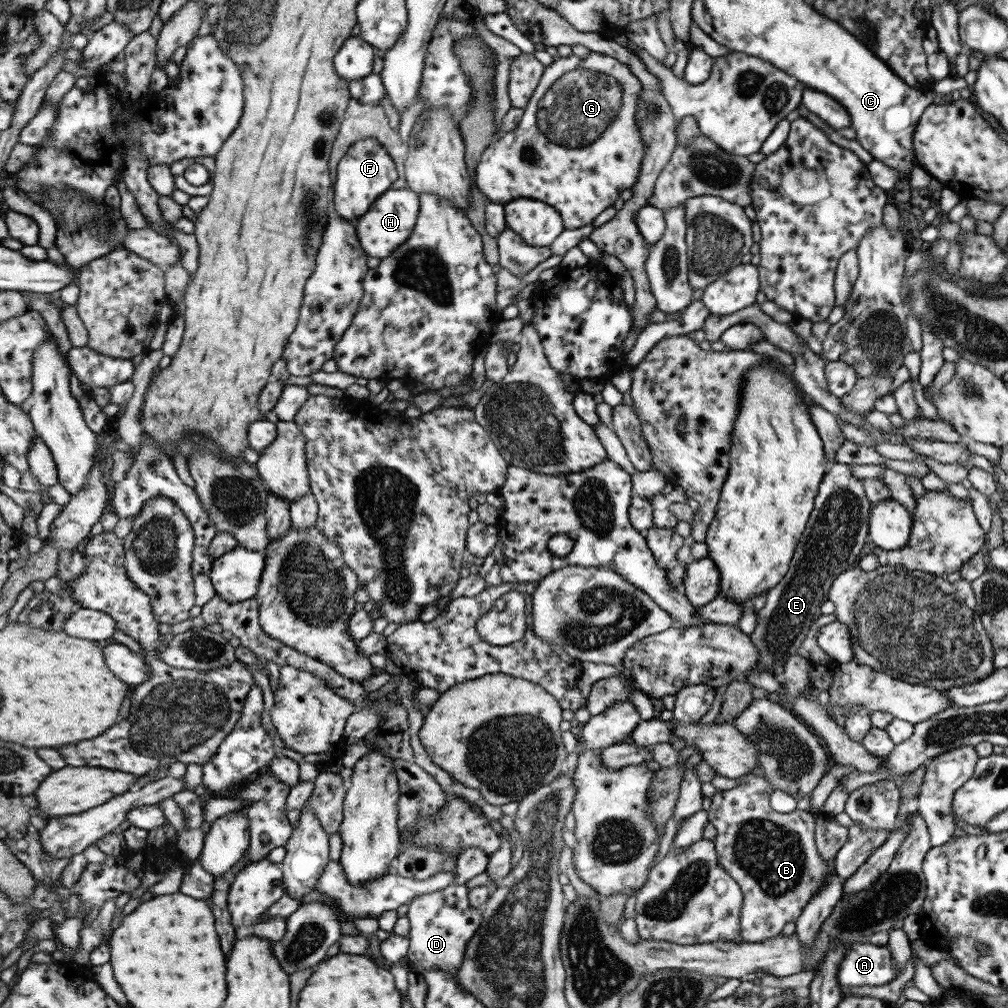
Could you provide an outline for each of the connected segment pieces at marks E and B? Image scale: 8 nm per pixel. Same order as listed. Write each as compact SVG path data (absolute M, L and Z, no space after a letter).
M848 464L828 465L787 572L773 588L765 592L764 605L756 611L755 626L748 636L758 657L756 667L745 671L740 678L753 685L753 688L761 688L765 692L780 691L776 676L781 676L785 661L796 654L811 623L821 615L819 606L828 600L832 580L840 572L855 566L869 546L867 537L871 504L865 498L862 480L851 474Z
M759 774L741 776L733 788L716 791L710 798L710 807L706 812L707 821L716 831L712 843L718 865L739 885L742 892L740 940L745 942L763 942L777 936L787 922L795 922L807 901L824 885L826 876L834 872L834 867L818 855L813 843L815 818L812 813L797 809L790 813L773 811L768 799L772 789Z

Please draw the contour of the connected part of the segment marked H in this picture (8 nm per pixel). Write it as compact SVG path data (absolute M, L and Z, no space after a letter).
M389 189L380 194L371 207L371 211L363 215L356 224L358 238L369 257L381 260L403 245L412 234L417 214L419 214L419 198L416 192L409 189Z

